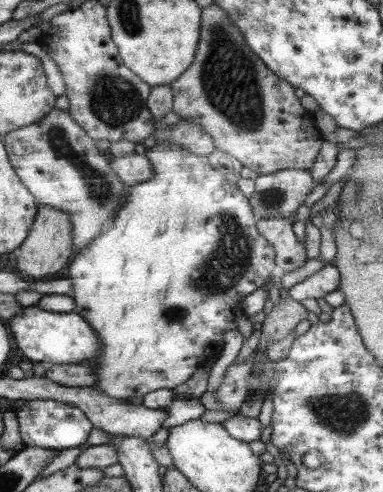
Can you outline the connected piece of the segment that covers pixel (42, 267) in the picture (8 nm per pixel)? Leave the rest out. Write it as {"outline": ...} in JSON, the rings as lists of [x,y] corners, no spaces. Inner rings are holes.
{"outline":[[[40,204],[39,214],[40,216],[36,216],[36,222],[32,224],[32,234],[27,236],[16,254],[20,272],[32,281],[42,281],[42,278],[56,276],[62,268],[68,266],[68,262],[74,254],[74,250],[72,250],[74,229],[68,212]]]}

